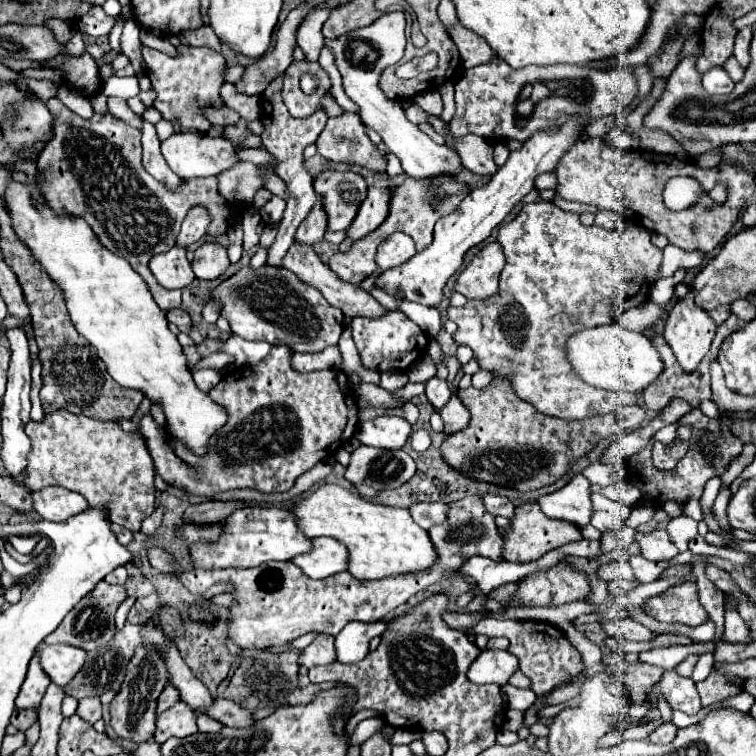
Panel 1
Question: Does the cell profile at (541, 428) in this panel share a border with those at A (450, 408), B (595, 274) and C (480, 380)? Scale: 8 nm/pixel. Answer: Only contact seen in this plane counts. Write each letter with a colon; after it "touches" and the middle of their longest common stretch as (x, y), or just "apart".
A: touches (467, 412)
B: touches (556, 416)
C: touches (484, 386)

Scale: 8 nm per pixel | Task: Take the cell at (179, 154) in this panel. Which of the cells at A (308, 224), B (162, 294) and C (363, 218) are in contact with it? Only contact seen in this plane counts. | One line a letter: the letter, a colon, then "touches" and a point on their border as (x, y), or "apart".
A: apart
B: touches (200, 177)
C: apart

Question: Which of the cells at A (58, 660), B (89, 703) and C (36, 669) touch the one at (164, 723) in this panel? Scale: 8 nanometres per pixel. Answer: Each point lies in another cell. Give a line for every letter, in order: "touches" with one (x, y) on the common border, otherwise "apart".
A: apart
B: apart
C: apart

